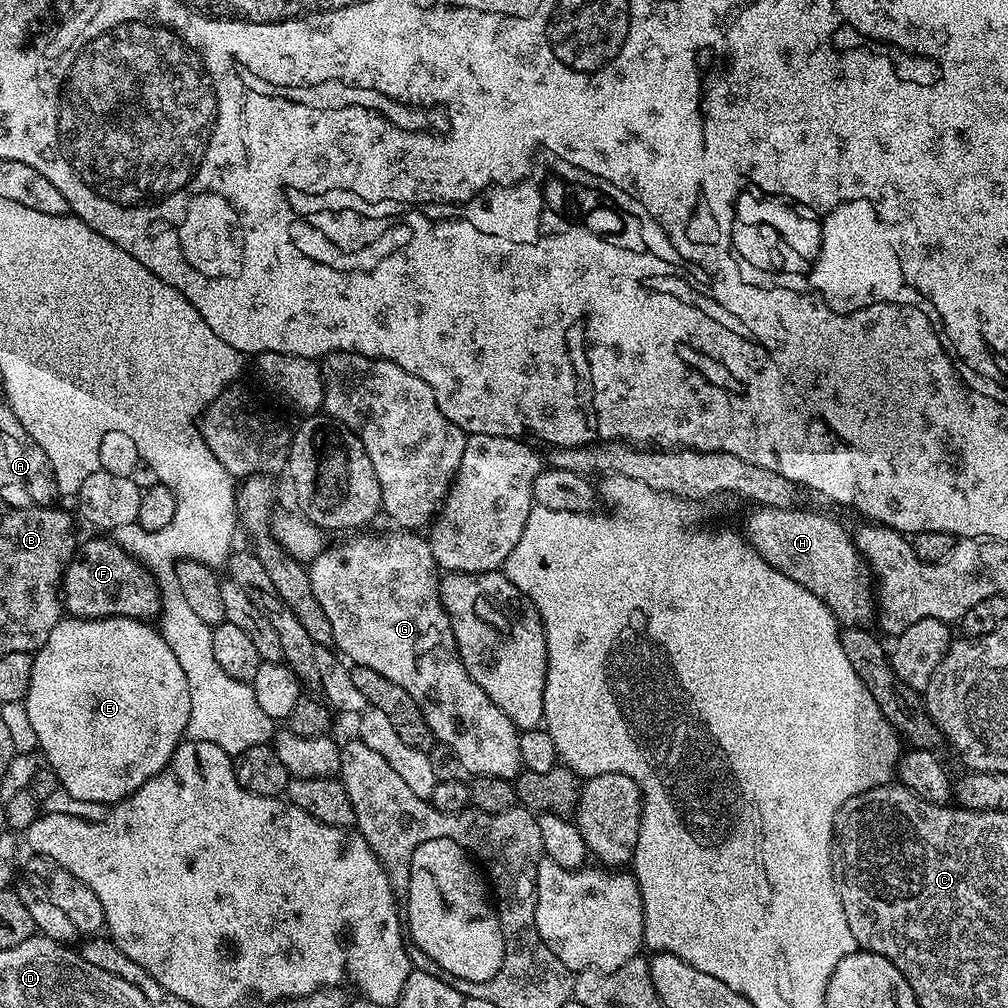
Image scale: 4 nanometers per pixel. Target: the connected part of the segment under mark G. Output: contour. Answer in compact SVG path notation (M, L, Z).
M396 530L393 536L360 535L364 534L353 535L356 536L353 540L348 540L345 544L336 544L333 548L331 546L325 547L310 561L310 567L308 568L308 577L310 578L310 586L314 590L314 598L318 598L319 604L326 614L326 619L330 622L332 644L338 649L339 655L347 658L353 665L378 670L378 674L382 674L382 678L390 678L390 682L398 682L398 686L402 686L402 690L406 690L406 694L410 694L410 698L414 698L414 702L418 702L433 737L453 751L465 773L472 776L493 776L494 778L506 778L515 781L522 771L520 732L514 726L514 722L510 722L510 718L506 718L506 714L502 714L502 710L498 710L498 706L494 706L494 702L490 702L486 690L482 690L482 686L478 686L478 682L474 682L474 678L470 678L470 674L458 654L454 642L454 630L450 626L450 618L446 614L444 603L440 597L441 573L432 557L427 539L423 535L420 537L420 534L412 530Z

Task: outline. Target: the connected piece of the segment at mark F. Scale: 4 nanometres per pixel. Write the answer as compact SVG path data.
M112 538L88 540L79 545L68 564L62 581L62 604L67 615L81 620L97 620L107 616L129 616L151 621L162 611L158 581L140 561L119 547Z

